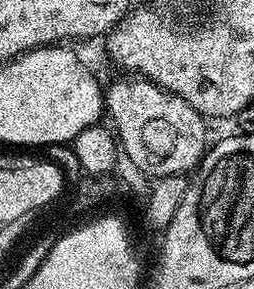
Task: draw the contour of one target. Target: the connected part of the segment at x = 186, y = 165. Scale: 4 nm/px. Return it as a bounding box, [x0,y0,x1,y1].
[105,78,208,177]

